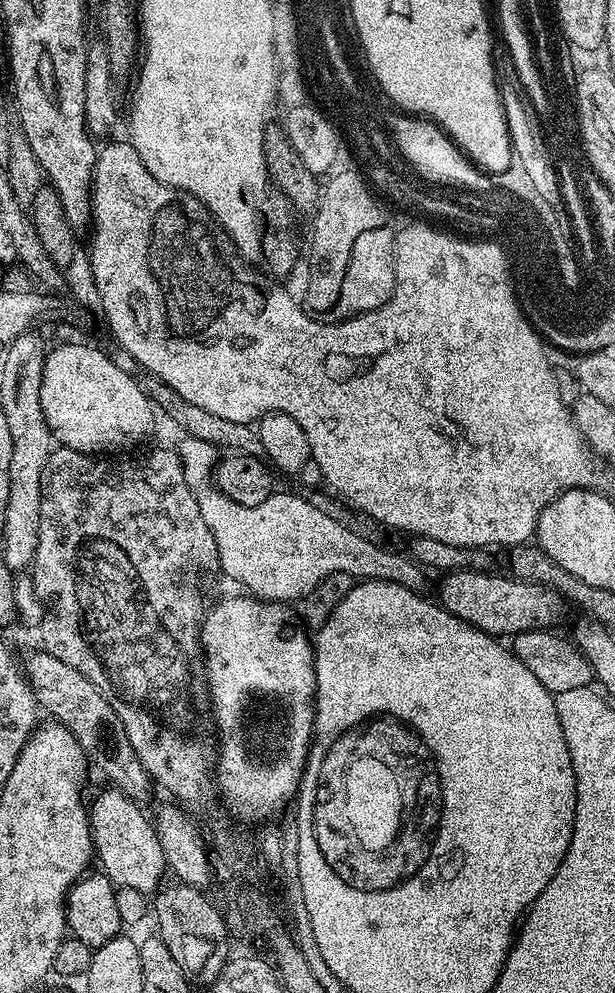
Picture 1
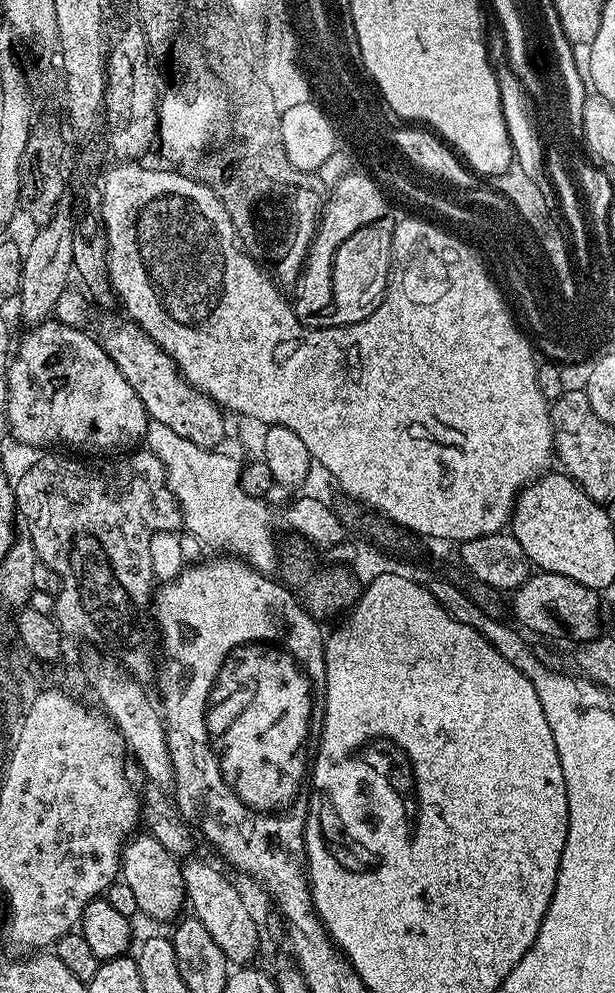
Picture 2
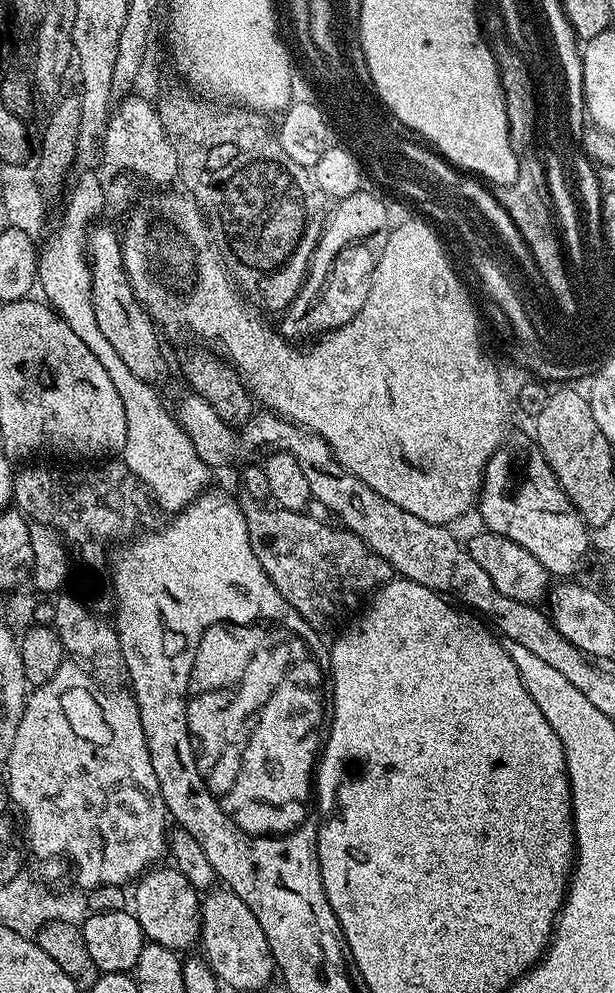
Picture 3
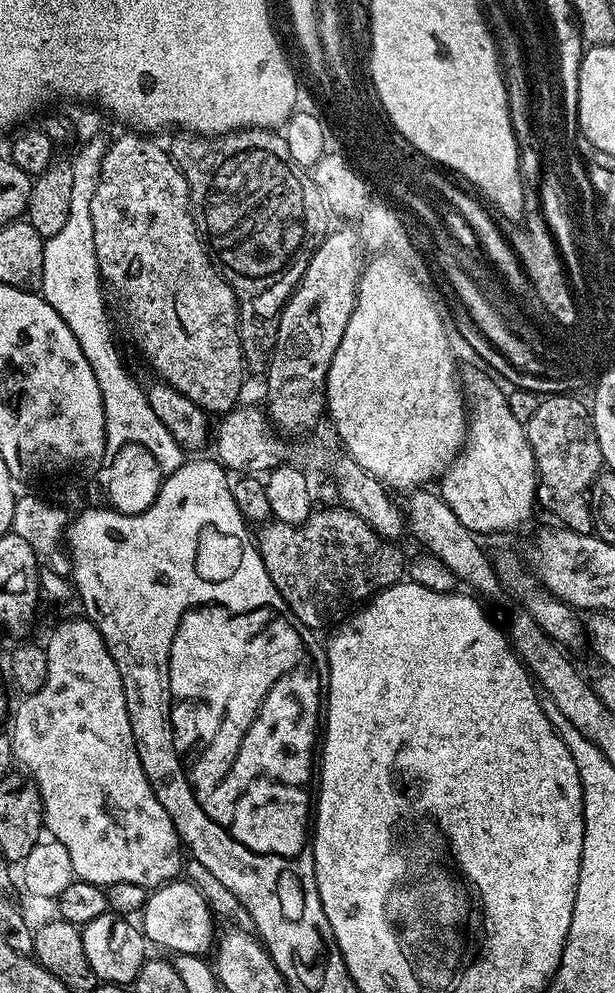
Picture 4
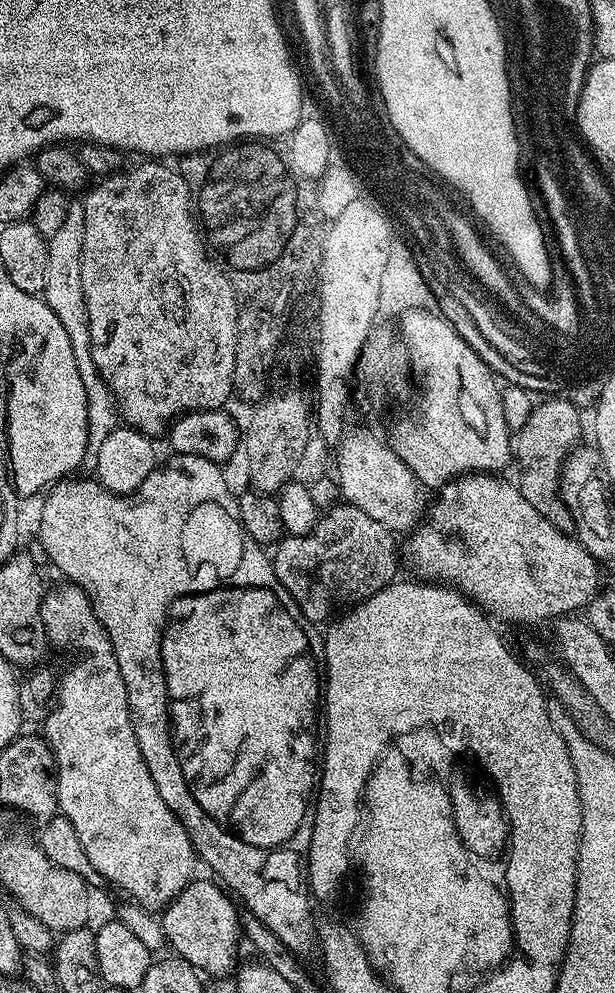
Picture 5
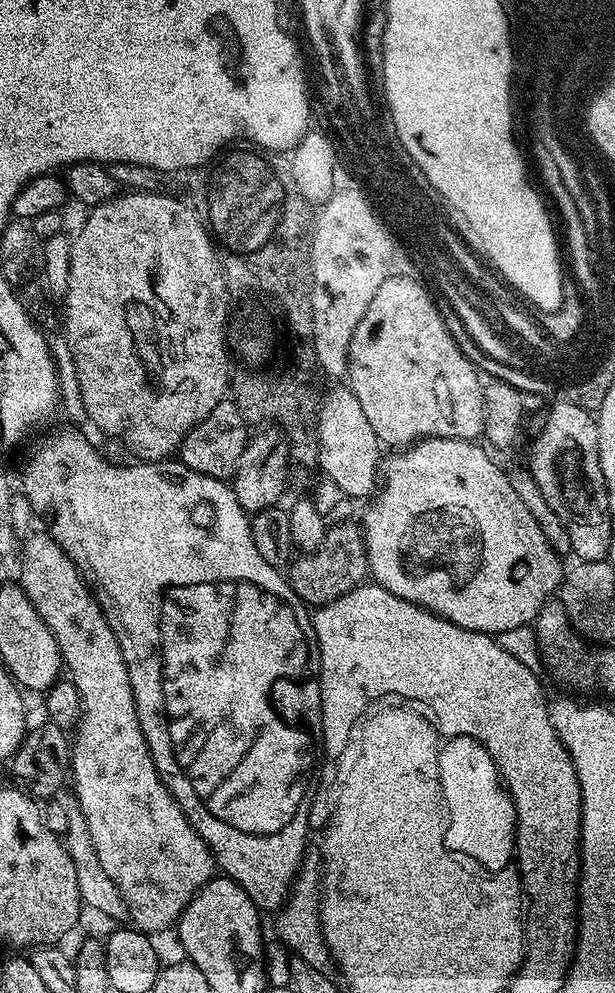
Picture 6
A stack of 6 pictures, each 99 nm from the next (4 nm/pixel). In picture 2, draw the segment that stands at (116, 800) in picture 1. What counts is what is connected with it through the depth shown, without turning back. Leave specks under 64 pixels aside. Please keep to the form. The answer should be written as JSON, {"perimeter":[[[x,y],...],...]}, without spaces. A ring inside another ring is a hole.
{"perimeter":[[[149,834],[140,835],[133,835],[124,846],[120,858],[123,883],[130,886],[141,913],[145,912],[152,920],[175,921],[181,915],[180,907],[183,909],[186,904],[181,861],[172,856],[157,838]]]}

